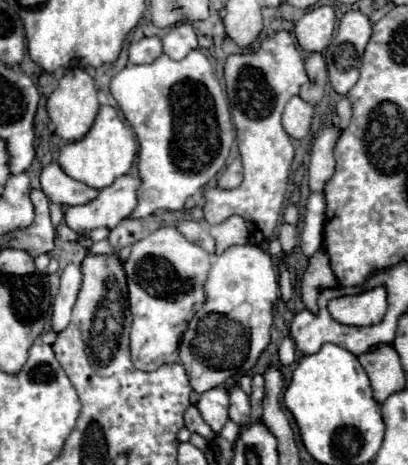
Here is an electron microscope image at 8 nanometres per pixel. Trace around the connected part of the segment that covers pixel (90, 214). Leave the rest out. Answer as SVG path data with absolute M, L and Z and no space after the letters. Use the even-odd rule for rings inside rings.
M132 176L116 178L108 188L100 190L100 196L96 196L96 200L66 208L64 214L66 224L78 234L96 228L114 228L136 208L138 186L140 186L138 178Z

